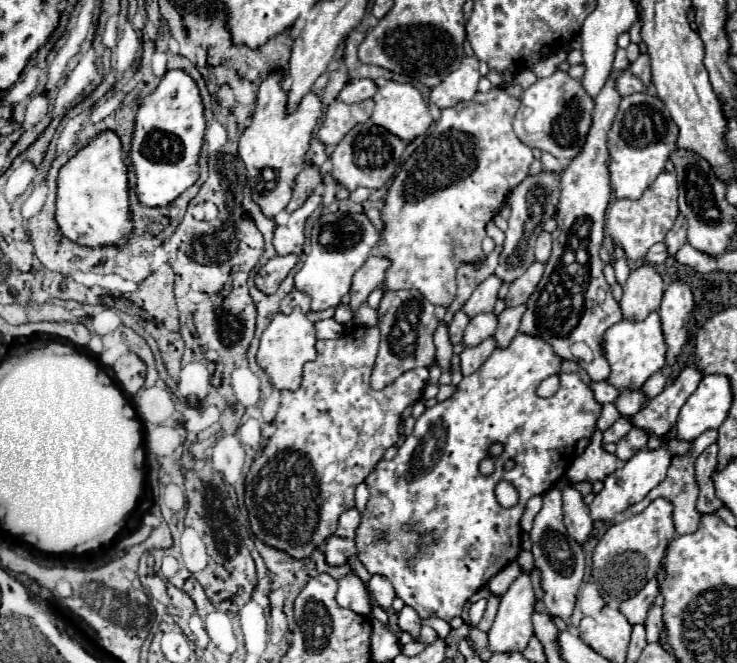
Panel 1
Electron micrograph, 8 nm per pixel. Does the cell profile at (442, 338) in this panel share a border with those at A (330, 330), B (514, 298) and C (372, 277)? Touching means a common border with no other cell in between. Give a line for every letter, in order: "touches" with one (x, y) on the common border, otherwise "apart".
A: apart
B: apart
C: apart

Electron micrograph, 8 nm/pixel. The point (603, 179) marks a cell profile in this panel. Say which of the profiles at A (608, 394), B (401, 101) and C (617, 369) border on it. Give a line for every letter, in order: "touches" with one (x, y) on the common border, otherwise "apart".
A: touches (599, 381)
B: apart
C: touches (605, 352)

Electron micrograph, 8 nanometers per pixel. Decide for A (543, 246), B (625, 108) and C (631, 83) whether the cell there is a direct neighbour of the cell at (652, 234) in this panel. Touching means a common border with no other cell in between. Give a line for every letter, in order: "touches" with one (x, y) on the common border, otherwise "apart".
A: apart
B: touches (642, 193)
C: apart

